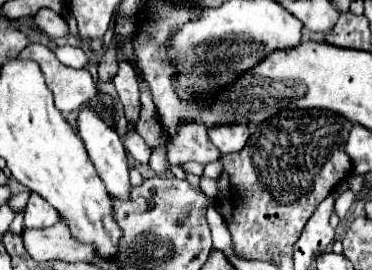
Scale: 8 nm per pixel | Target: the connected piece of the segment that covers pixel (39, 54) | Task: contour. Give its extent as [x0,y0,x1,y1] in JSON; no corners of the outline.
[18,43,96,115]

